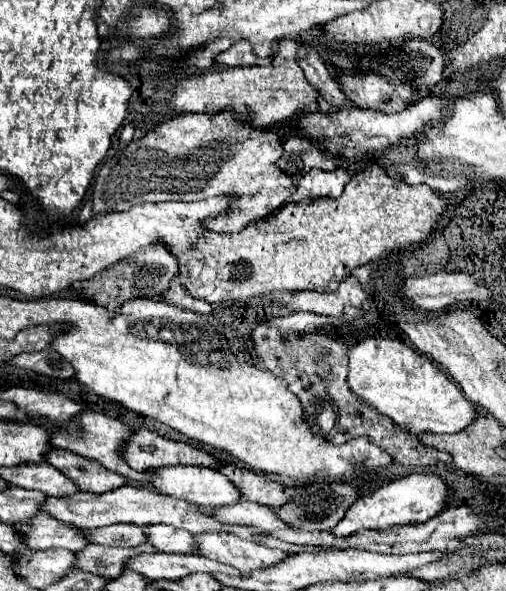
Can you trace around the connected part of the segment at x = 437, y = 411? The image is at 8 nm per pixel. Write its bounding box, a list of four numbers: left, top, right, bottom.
[348,338,478,434]

